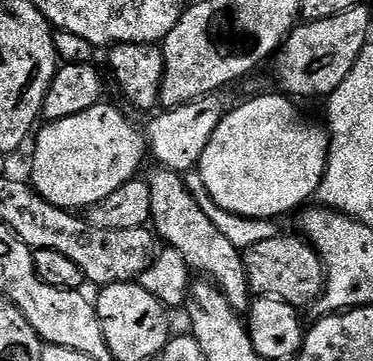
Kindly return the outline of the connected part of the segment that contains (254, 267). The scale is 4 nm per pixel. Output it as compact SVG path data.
M282 233L277 239L262 241L244 251L242 260L255 296L267 295L299 309L305 309L309 303L310 306L317 304L321 299L326 290L326 266L305 238L297 238L289 239L286 233Z

